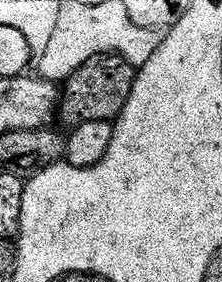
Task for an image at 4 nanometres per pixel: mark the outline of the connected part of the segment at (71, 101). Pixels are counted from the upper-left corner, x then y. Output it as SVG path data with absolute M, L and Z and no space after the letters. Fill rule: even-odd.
M121 55L87 56L85 63L64 83L60 97L60 121L62 117L66 127L80 125L83 121L117 121L124 111L124 103L128 103L128 95L132 95L135 76L135 66Z

